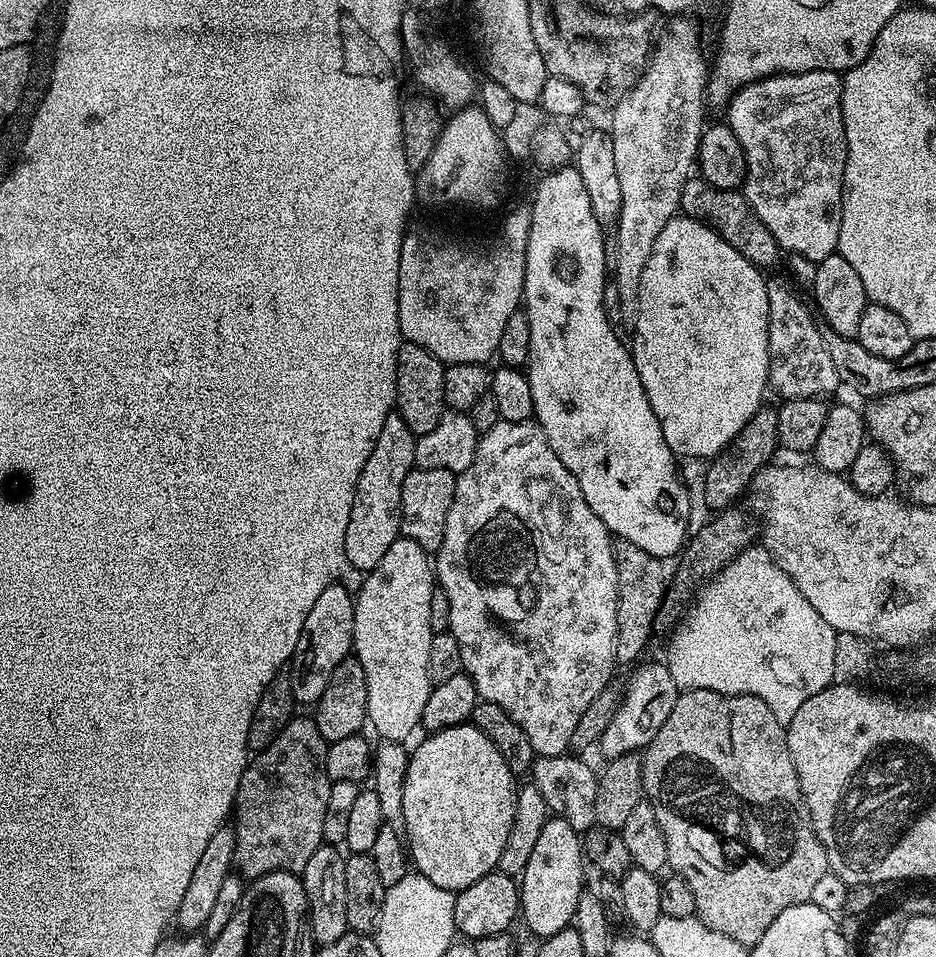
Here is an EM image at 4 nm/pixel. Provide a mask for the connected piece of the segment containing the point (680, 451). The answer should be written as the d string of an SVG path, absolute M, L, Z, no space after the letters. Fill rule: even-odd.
M683 214L673 216L666 226L662 226L662 234L658 234L658 242L654 242L654 250L650 250L650 258L646 258L646 266L642 270L642 278L638 282L638 310L636 323L631 325L633 332L630 339L632 361L638 370L638 378L642 378L642 390L646 390L646 398L650 402L650 410L654 410L654 418L658 418L658 426L662 426L662 438L666 438L666 446L678 458L689 456L692 460L711 461L736 435L754 418L754 414L765 403L764 391L769 391L768 380L768 346L767 346L767 282L766 276L756 265L751 264L726 238L722 238L703 220L695 220Z

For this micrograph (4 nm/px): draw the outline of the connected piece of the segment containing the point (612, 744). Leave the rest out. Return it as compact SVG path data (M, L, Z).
M667 663L643 664L629 678L628 689L626 686L620 696L620 708L599 738L598 748L605 752L605 757L625 756L628 752L639 753L647 748L654 734L662 730L662 722L666 722L670 710L674 710L678 689Z

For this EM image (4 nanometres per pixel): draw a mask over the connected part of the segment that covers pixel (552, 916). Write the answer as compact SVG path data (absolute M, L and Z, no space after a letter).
M553 815L547 819L518 880L522 924L524 920L525 926L534 935L547 938L573 923L579 895L586 891L584 864L586 868L581 833L561 816Z

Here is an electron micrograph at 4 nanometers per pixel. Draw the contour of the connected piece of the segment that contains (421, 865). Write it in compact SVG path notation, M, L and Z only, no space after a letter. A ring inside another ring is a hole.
M470 722L450 726L446 730L433 732L423 738L425 740L416 749L414 747L411 749L408 757L408 769L406 770L406 782L402 786L403 835L406 837L406 852L414 865L415 871L421 872L426 878L430 878L430 882L434 882L434 886L442 886L442 890L457 893L461 892L466 886L474 886L474 882L478 882L478 878L482 878L497 867L503 847L506 846L510 835L511 823L514 822L518 780L517 777L512 775L510 766L502 758L498 746L494 746L494 742L490 742L490 738L486 738L486 734L482 734L482 730L478 730Z

